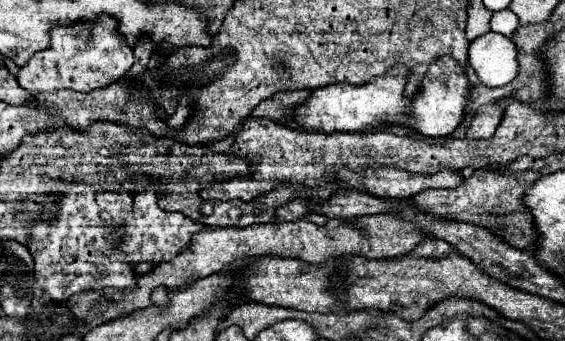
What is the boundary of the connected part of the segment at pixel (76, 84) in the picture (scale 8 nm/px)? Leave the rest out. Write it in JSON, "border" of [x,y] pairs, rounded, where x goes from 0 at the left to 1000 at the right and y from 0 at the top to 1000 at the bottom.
{"border":[[[175,47],[168,65],[97,76],[90,88],[90,141],[55,164],[55,176],[34,211],[34,246],[55,276],[83,276],[104,258],[154,276],[168,258],[200,246],[200,235],[218,235],[235,182],[235,147],[225,135],[221,106],[211,100],[207,59],[196,47]]]}

